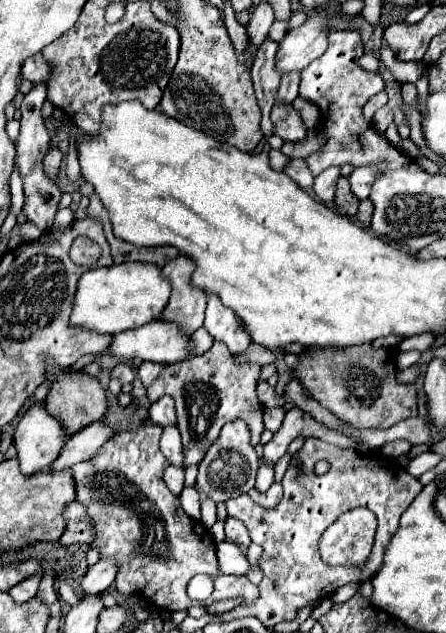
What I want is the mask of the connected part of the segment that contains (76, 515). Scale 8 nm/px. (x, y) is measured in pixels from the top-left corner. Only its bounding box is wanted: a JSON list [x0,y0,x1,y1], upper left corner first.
[59,501,93,545]

